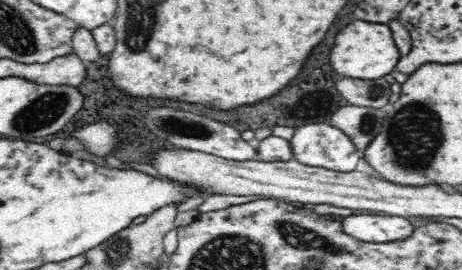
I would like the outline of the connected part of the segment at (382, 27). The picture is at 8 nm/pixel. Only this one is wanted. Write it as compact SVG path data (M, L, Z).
M354 20L346 24L336 34L336 42L330 50L330 62L338 74L362 80L376 80L392 72L392 68L398 62L398 56L399 50L394 46L390 26L378 22L366 22L366 20Z

